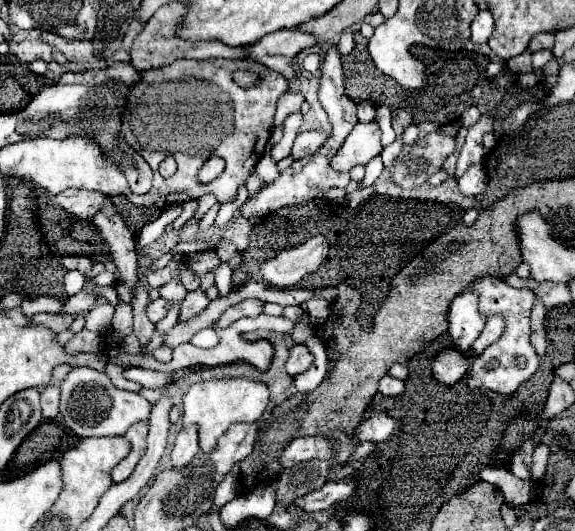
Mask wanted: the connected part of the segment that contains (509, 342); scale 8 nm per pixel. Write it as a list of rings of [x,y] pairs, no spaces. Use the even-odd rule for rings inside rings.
[[[482,276],[482,278],[474,280],[472,284],[468,284],[466,292],[476,292],[478,294],[478,310],[484,318],[490,318],[490,316],[502,316],[504,318],[504,334],[494,344],[490,344],[480,356],[474,358],[474,362],[468,368],[466,384],[472,390],[474,388],[488,388],[492,392],[508,392],[510,394],[524,380],[528,380],[540,364],[540,358],[536,356],[536,352],[534,352],[534,348],[530,346],[530,340],[528,340],[534,292],[526,290],[526,288],[514,288],[506,280],[492,278],[492,276]],[[514,356],[524,356],[526,358],[524,370],[520,370],[512,364]]]

